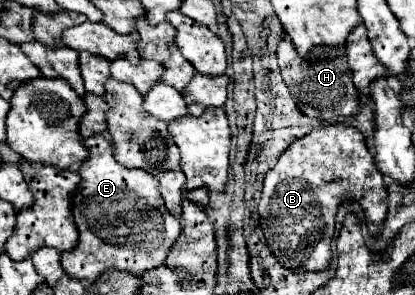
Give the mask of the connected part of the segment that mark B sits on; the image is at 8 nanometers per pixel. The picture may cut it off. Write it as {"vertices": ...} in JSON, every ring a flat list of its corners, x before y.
{"vertices":[[329,124,329,126,313,128,309,134,293,140,279,156,277,164,265,174,263,194,259,202,259,216,269,248,287,268,325,270,331,260,329,244,333,238,337,206,343,200,353,200,353,198,361,202,367,214,369,230,375,236,387,214,387,188,383,182,383,174,373,164,373,156,367,150,363,134,355,126,345,126,345,124]]}

